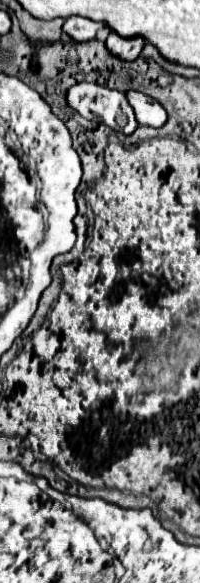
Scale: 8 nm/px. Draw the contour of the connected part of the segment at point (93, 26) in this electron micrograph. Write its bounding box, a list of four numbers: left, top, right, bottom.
[63,17,105,43]

